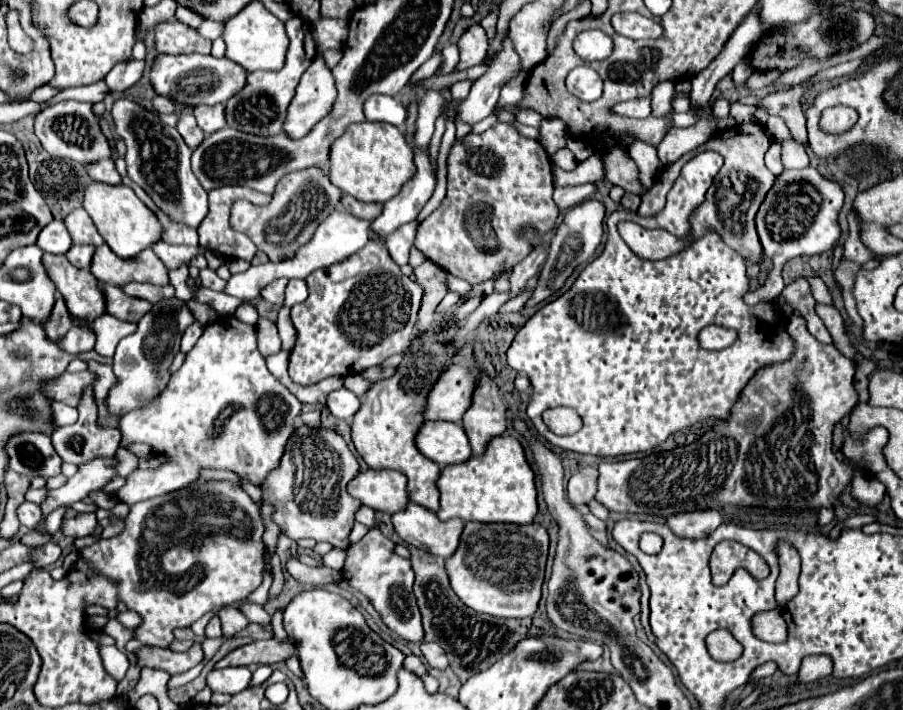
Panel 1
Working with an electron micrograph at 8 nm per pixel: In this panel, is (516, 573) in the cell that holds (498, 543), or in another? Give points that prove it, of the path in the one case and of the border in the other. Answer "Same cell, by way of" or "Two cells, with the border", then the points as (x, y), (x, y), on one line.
Same cell, by way of (501, 560)

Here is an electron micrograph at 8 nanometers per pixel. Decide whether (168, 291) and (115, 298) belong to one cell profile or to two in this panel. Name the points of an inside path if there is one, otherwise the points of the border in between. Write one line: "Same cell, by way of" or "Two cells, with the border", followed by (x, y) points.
Two cells, with the border (120, 287), (124, 294), (134, 298), (141, 298), (153, 305)

